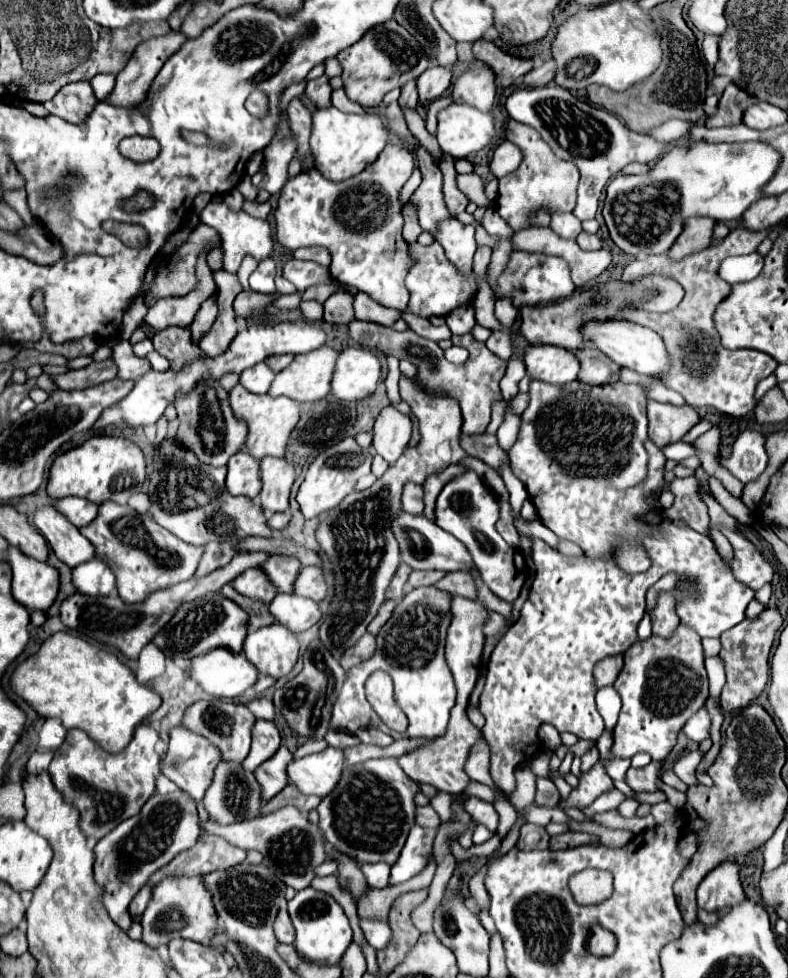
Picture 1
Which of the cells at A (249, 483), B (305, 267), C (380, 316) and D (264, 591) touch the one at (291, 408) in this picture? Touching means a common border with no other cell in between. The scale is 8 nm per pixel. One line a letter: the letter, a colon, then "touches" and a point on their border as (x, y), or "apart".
A: touches (251, 454)
B: apart
C: apart
D: apart

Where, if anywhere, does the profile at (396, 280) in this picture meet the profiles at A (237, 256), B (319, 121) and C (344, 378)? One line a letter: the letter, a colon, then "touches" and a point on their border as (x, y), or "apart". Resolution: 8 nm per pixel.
A: touches (275, 238)
B: touches (353, 175)
C: apart

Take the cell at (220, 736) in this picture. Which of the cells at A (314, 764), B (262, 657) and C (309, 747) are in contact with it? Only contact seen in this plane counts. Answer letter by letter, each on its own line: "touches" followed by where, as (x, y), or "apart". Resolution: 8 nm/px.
A: apart
B: apart
C: apart

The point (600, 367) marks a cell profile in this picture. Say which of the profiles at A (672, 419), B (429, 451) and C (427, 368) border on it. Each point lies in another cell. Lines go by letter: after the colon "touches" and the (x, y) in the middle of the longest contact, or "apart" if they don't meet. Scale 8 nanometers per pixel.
A: apart
B: apart
C: apart

